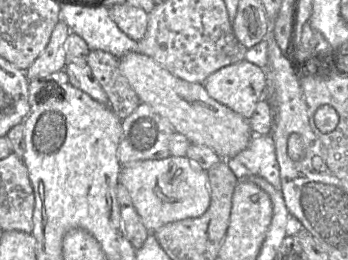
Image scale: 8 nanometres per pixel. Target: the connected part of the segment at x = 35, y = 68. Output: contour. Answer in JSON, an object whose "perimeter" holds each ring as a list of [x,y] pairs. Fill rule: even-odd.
{"perimeter":[[[62,20],[55,25],[47,46],[26,70],[28,80],[64,70],[66,66],[65,42],[70,32],[69,27]]]}

